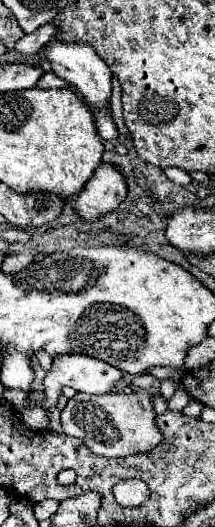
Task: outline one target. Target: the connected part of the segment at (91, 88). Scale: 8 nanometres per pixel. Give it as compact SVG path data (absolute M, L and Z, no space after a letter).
M52 40L48 42L40 54L50 62L54 74L58 78L64 78L68 80L72 86L78 88L78 92L86 98L86 102L92 106L94 110L94 116L96 116L96 130L100 134L102 140L112 140L118 136L118 130L116 130L116 124L112 122L112 116L104 110L108 106L108 100L112 96L112 86L110 86L110 80L112 80L112 72L108 68L108 64L96 54L94 46L92 44L86 44L86 42L58 42L58 40Z

